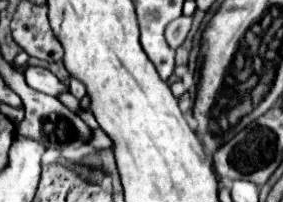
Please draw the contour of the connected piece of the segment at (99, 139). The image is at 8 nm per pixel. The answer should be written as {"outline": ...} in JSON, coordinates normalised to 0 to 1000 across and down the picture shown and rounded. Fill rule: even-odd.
{"outline":[[[329,644],[329,693],[314,713],[329,733],[343,733],[343,743],[364,743],[364,733],[385,733],[399,703],[392,703],[392,683],[364,644]]]}

